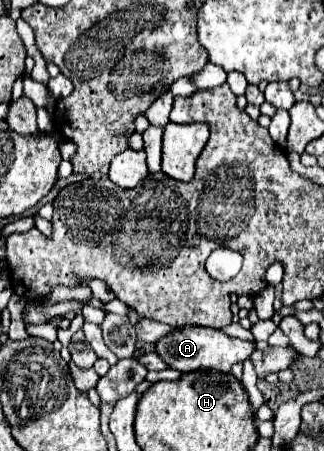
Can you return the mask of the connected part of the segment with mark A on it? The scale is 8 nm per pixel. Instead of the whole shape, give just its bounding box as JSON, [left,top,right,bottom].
[154,325,256,373]

